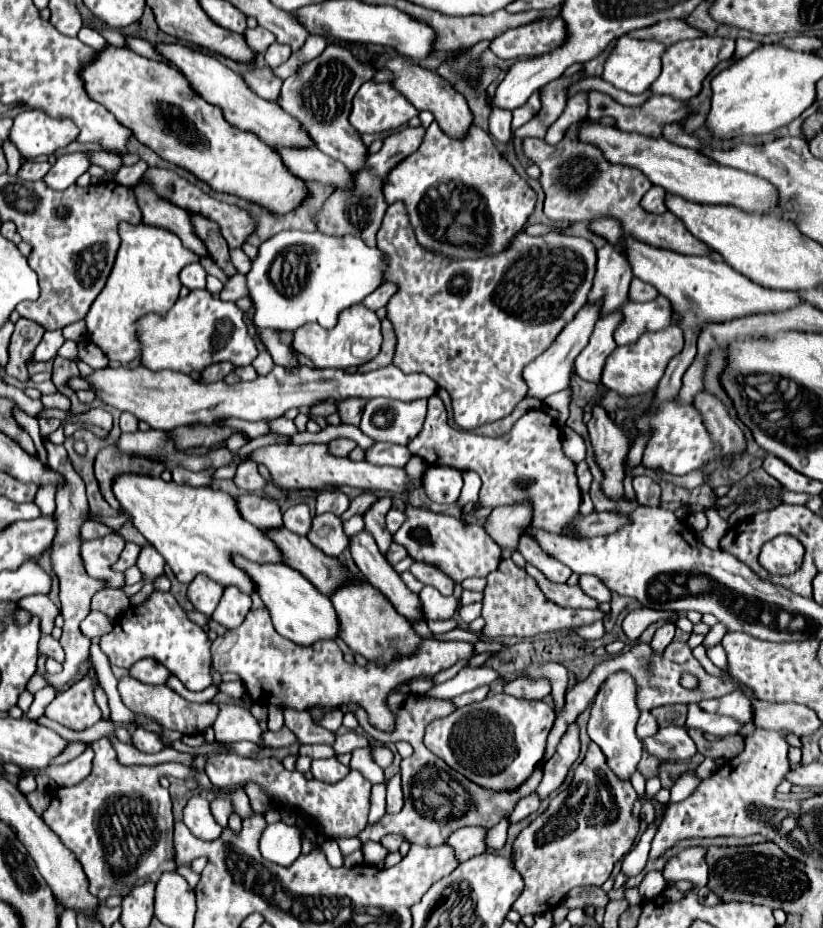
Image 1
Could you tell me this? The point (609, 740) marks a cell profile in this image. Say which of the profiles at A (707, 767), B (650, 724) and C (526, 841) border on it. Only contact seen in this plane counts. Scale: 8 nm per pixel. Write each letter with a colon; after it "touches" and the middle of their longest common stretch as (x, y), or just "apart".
A: apart
B: touches (636, 725)
C: touches (607, 762)

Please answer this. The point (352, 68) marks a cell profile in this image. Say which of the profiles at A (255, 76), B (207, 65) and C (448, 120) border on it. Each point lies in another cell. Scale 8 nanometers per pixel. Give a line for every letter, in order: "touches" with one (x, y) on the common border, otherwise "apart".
A: touches (280, 91)
B: touches (297, 121)
C: touches (384, 55)

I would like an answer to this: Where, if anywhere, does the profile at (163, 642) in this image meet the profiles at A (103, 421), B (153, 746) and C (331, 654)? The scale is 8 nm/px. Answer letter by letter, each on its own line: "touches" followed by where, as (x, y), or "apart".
A: apart
B: apart
C: touches (210, 655)

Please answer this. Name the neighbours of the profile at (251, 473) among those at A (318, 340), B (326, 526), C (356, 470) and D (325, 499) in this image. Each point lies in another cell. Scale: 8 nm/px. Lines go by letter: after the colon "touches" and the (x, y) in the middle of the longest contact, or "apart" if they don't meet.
A: apart
B: apart
C: touches (251, 461)
D: apart

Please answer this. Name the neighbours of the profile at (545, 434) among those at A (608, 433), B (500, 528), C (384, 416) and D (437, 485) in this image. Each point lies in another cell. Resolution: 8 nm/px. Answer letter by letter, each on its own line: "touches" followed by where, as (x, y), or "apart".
A: apart
B: touches (517, 504)
C: touches (422, 423)
D: touches (446, 464)

